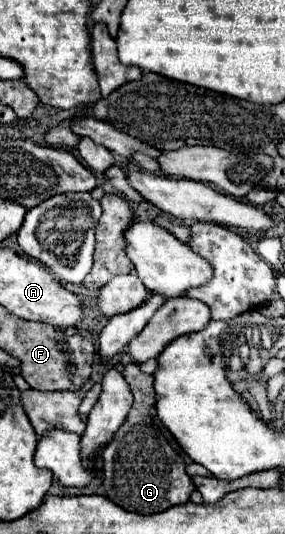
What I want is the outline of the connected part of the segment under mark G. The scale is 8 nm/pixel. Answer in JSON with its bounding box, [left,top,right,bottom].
[102,363,196,515]

